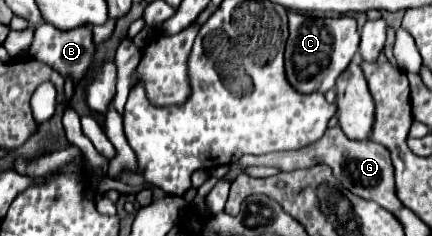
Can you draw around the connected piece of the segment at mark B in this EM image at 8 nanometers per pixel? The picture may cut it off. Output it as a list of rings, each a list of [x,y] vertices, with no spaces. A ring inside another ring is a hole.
[[[42,23],[36,27],[30,55],[34,59],[54,67],[64,79],[72,77],[72,81],[76,85],[86,77],[86,71],[90,69],[92,59],[96,55],[96,43],[94,43],[94,35],[92,35],[92,27],[74,27],[74,31],[58,31],[58,27],[52,27],[50,23]]]

